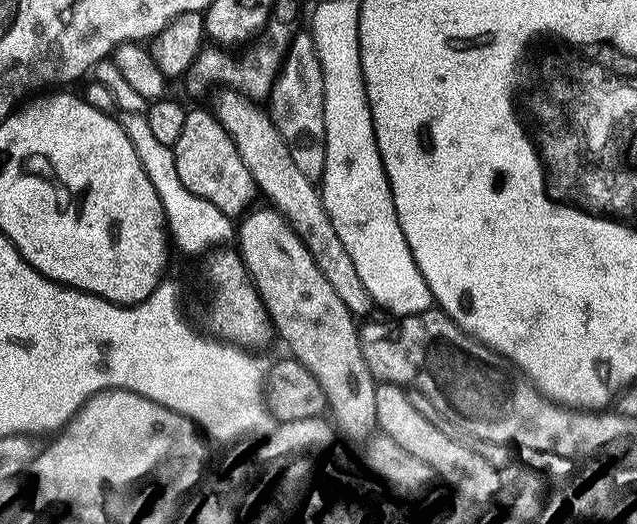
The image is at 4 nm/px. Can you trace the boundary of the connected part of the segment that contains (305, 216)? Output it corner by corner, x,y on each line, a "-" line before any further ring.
225,90
215,109
216,118
221,122
224,130
231,135
231,139
241,154
242,161
253,174
255,184
260,193
269,199
270,207
280,212
291,224
291,228
301,238
313,254
313,262
317,262
317,270
325,274
329,286
345,306
356,318
367,318
370,312
376,311
373,298
367,290
361,278
357,275
357,268
353,266
353,258
349,258
349,250
337,238
337,230
333,230
333,222
323,205
323,194
318,185
307,178
295,165
285,140
272,122
270,113
258,103
234,90

